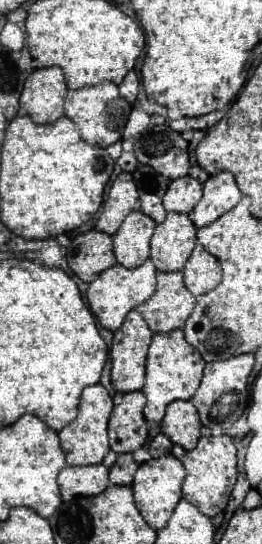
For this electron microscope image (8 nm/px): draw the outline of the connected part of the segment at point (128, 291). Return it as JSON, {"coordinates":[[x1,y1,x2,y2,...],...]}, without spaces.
{"coordinates":[[144,261,136,269,126,269,124,265,116,263,114,267,106,269,90,283,88,303,100,325,110,331,116,331,122,325,126,313,130,309,136,309,140,303,148,301,154,295,154,291,156,291,156,267,152,265,152,261]]}

